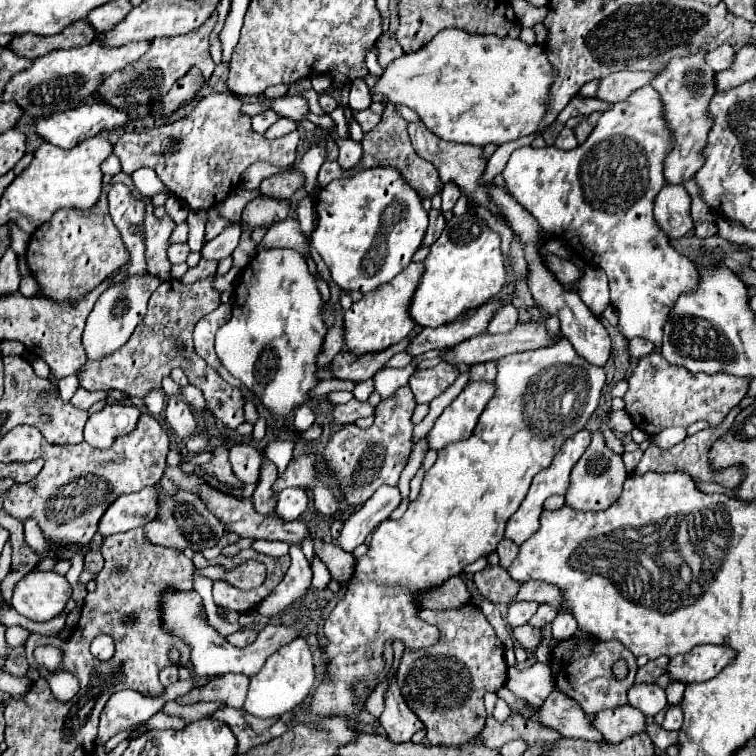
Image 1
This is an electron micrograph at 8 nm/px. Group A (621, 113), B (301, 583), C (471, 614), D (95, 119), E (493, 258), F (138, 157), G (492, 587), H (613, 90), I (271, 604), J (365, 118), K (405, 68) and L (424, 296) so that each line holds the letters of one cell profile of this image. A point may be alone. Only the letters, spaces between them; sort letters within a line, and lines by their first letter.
A
B I
C
D
E L
F
G
H
J
K

